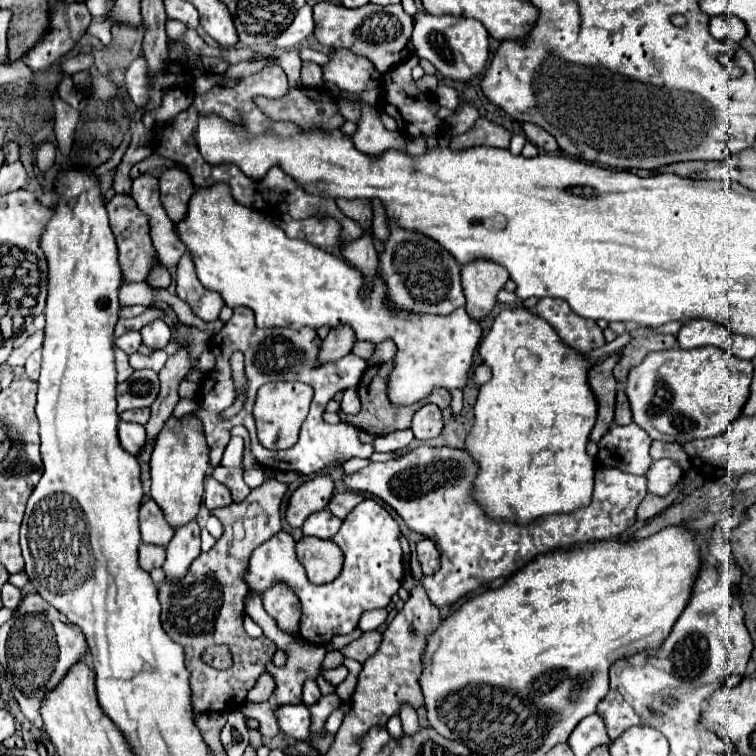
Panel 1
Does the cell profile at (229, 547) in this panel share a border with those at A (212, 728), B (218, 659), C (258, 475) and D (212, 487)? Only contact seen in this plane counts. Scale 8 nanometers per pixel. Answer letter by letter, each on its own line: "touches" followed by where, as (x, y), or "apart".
A: touches (211, 711)
B: touches (212, 666)
C: touches (260, 486)
D: touches (222, 506)

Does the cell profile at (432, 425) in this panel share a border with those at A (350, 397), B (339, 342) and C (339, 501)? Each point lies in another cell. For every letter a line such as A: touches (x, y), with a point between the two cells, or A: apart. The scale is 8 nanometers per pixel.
A: apart
B: apart
C: apart

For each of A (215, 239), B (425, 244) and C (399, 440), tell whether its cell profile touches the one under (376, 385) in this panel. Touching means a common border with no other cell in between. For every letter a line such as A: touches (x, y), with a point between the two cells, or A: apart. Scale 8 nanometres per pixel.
A: touches (387, 393)
B: apart
C: touches (393, 431)

